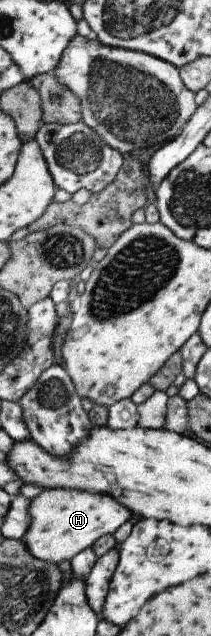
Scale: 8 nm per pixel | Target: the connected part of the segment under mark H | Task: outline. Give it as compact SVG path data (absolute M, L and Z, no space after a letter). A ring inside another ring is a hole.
M42 489L29 500L27 527L19 540L31 557L56 565L60 560L69 561L75 554L90 547L97 538L113 534L123 522L132 519L129 510L107 495L78 489Z

